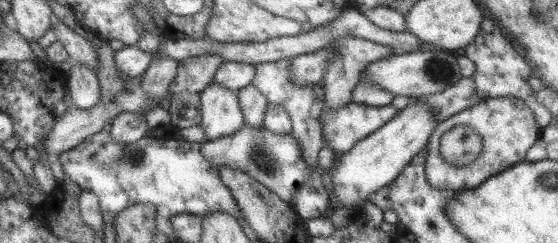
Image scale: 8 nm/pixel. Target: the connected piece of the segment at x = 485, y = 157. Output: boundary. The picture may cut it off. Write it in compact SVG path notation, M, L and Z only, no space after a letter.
M512 96L485 98L439 122L428 141L425 174L437 189L468 190L516 163L525 161L527 151L541 137L533 111Z

